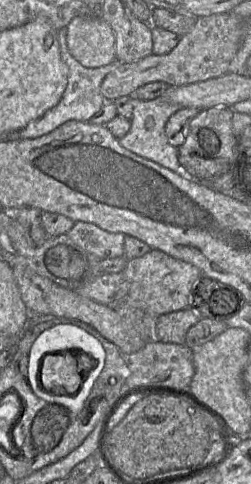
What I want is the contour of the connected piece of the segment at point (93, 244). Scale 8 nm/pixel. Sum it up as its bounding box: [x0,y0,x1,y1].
[67,221,126,260]

